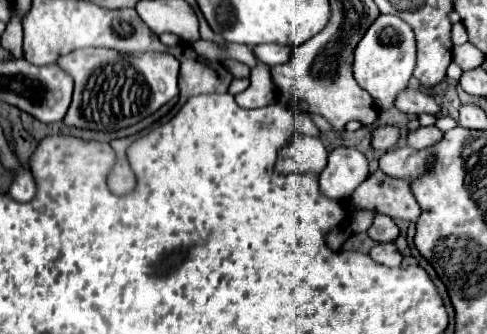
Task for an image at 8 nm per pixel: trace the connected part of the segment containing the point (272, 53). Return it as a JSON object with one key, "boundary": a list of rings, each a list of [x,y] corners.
{"boundary":[[[259,44],[253,48],[253,54],[257,56],[259,62],[263,62],[267,66],[277,66],[277,64],[285,64],[289,60],[291,48],[281,46],[281,44]]]}

